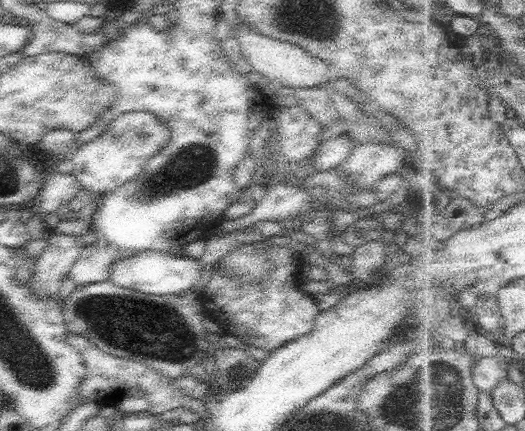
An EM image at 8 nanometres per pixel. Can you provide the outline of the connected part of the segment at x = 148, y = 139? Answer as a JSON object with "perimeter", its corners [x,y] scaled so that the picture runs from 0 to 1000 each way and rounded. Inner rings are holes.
{"perimeter":[[[248,258],[227,265],[194,311],[171,325],[158,336],[149,336],[139,357],[139,401],[154,422],[156,439],[168,439],[179,448],[198,450],[221,441],[238,422],[257,415],[263,404],[278,390],[282,374],[312,343],[314,334],[324,325],[326,302],[318,288],[305,278],[293,262],[274,258]]]}

